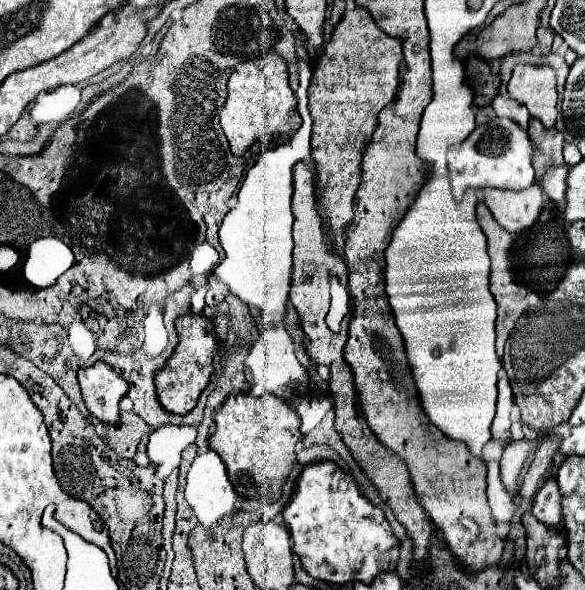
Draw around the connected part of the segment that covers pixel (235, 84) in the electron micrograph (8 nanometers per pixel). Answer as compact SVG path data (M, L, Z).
M271 52L261 58L253 58L249 62L239 64L229 76L229 96L221 110L221 128L231 144L233 156L241 156L255 140L265 134L275 132L293 132L299 128L301 120L295 112L297 100L293 90L289 88L289 72L287 62Z

